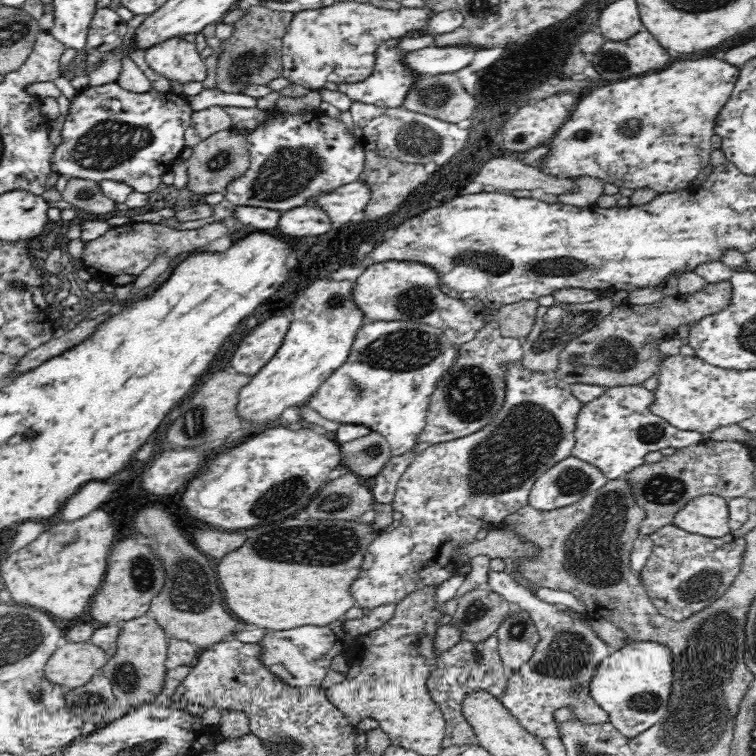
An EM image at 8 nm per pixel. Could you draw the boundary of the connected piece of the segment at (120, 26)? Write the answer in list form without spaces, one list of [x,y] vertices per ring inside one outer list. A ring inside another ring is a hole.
[[[97,8],[84,46],[87,52],[86,62],[90,65],[98,63],[107,52],[121,46],[128,32],[128,23],[116,13],[116,9]]]

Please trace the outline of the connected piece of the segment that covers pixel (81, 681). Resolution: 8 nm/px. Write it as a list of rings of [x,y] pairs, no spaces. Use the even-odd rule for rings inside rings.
[[[64,640],[44,668],[45,678],[56,686],[72,690],[84,686],[103,668],[110,656],[91,642]]]

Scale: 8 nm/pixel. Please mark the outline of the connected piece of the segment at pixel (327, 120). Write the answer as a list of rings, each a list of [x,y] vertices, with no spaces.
[[[275,108],[268,110],[270,118],[258,126],[254,132],[244,133],[250,157],[250,168],[242,176],[228,184],[225,199],[236,207],[252,206],[286,212],[308,205],[308,200],[316,200],[339,186],[359,180],[364,168],[365,149],[358,144],[354,134],[350,134],[341,120],[328,117],[320,109],[300,114],[284,114]]]

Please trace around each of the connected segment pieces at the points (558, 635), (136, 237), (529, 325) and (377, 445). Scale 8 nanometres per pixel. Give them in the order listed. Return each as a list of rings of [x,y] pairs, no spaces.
[[[504,571],[488,572],[488,588],[528,612],[540,635],[530,661],[522,664],[518,670],[508,671],[506,691],[500,698],[500,703],[510,711],[518,724],[539,739],[560,738],[559,723],[553,713],[565,707],[572,709],[574,719],[584,725],[609,723],[609,715],[591,696],[590,684],[600,662],[611,654],[606,643],[590,625],[582,619],[572,617],[568,611],[564,611],[565,607],[540,600],[535,592],[523,587]]]
[[[131,221],[118,228],[112,227],[104,236],[88,241],[82,253],[83,267],[98,282],[115,287],[124,286],[140,277],[155,262],[156,256],[165,254],[170,261],[180,256],[186,258],[192,252],[198,252],[198,248],[204,248],[210,242],[228,235],[228,232],[223,222],[212,222],[196,230],[174,230],[161,222],[152,224]]]
[[[521,300],[498,309],[496,320],[504,337],[520,338],[531,334],[536,320],[537,300]]]
[[[376,431],[339,445],[341,462],[352,473],[375,477],[393,457],[389,442]]]

